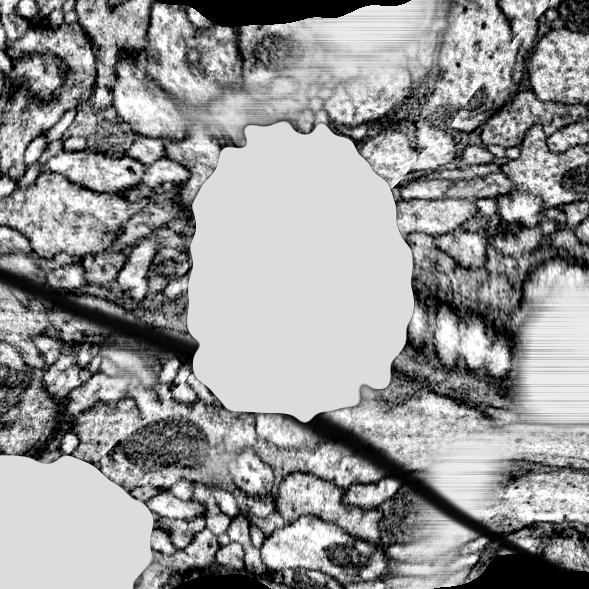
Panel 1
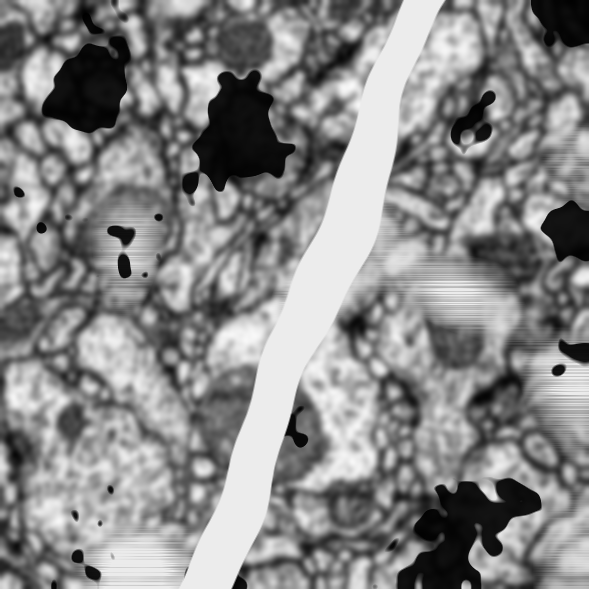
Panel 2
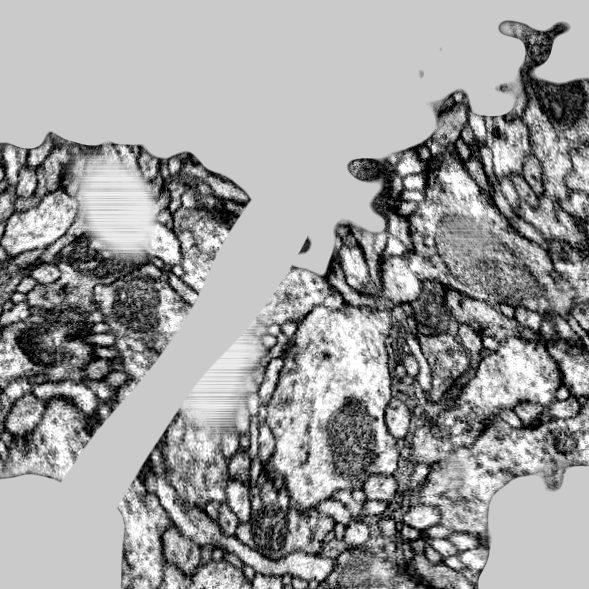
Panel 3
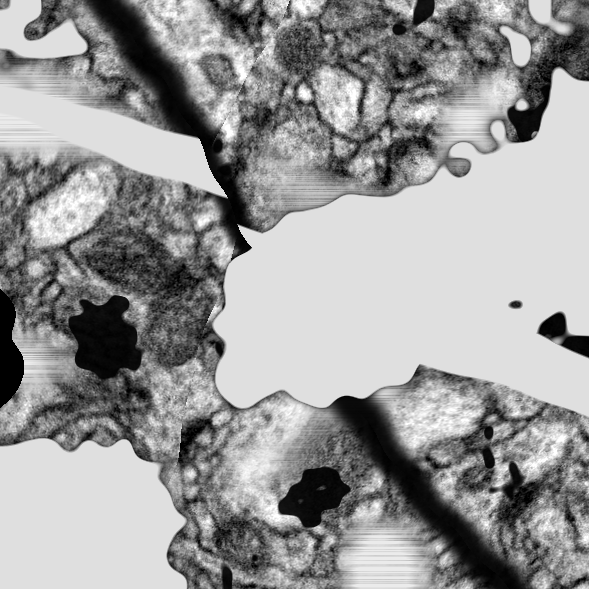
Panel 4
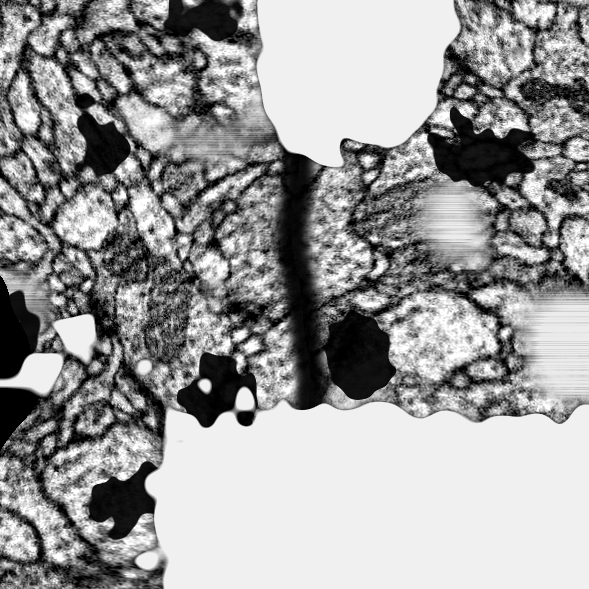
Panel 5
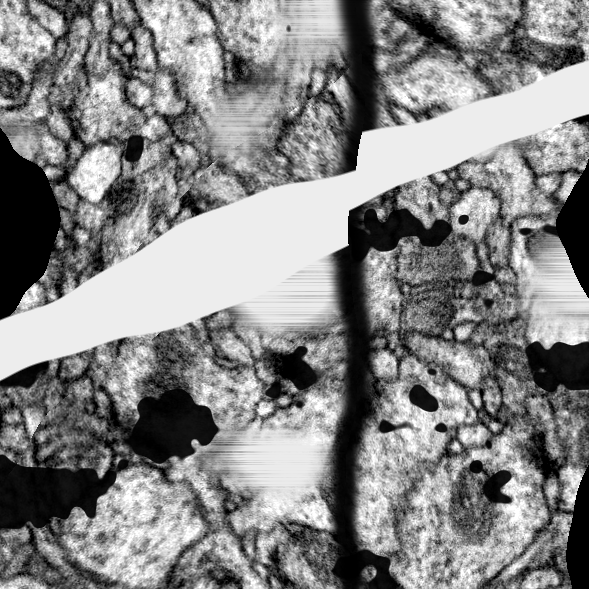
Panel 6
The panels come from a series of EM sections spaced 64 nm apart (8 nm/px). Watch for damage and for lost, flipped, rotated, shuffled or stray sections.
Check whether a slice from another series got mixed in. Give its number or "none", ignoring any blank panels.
1

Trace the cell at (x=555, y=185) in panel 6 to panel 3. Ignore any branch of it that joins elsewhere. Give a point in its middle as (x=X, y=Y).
(x=533, y=172)

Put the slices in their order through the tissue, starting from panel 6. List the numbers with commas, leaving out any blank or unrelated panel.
6, 5, 2, 4, 3

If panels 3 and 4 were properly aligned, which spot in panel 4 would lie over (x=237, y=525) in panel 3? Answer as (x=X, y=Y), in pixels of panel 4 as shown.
(x=198, y=533)

